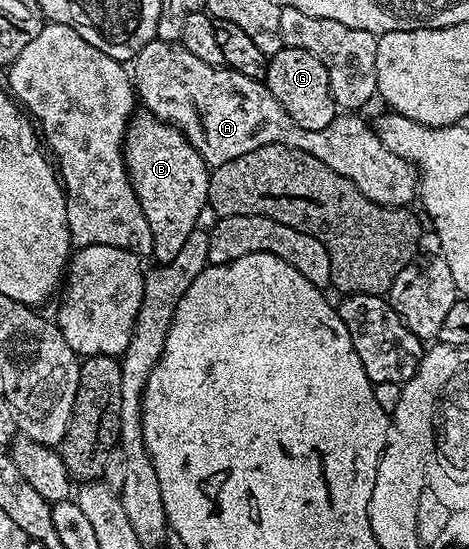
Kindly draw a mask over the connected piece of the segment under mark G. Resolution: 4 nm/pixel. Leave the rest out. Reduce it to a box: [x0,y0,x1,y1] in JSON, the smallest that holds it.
[265,47,337,131]

